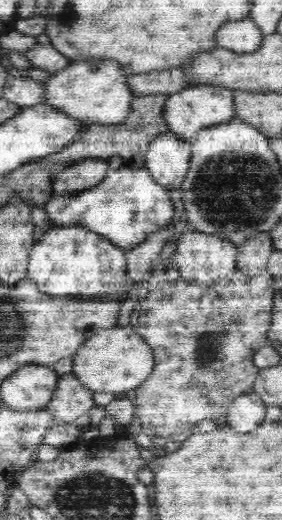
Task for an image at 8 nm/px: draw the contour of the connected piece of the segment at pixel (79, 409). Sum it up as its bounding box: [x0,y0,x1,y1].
[47,370,95,423]

